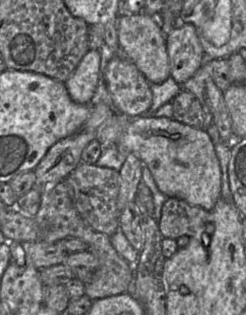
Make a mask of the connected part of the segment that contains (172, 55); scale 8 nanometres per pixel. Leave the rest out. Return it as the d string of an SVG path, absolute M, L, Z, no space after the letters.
M184 23L166 36L170 77L183 85L205 62L205 53L194 25Z

